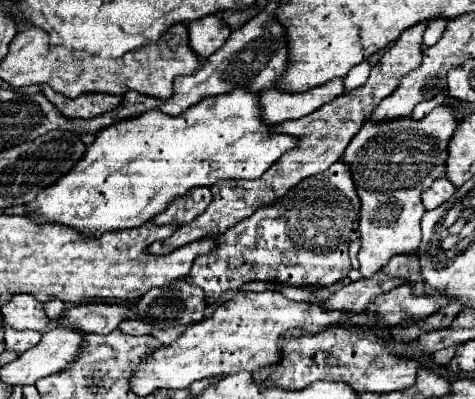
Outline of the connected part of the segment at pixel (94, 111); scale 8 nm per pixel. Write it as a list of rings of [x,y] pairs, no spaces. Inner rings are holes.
[[[42,86],[42,92],[66,118],[84,118],[84,120],[96,118],[104,112],[118,108],[122,102],[122,96],[112,96],[112,94],[82,94],[72,100],[54,92],[50,86]]]

